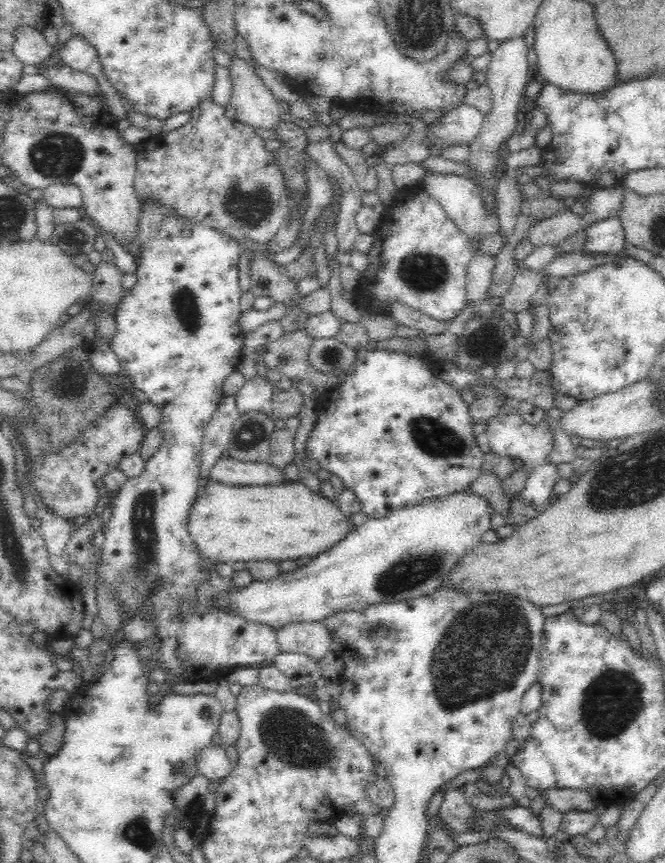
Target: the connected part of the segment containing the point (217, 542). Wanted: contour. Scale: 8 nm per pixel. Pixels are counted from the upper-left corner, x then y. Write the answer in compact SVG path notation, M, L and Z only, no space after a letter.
M209 480L203 490L199 491L192 504L188 518L187 529L194 541L200 556L210 562L233 563L258 560L296 560L299 557L310 556L331 549L339 543L350 531L354 530L350 516L346 516L336 501L332 502L315 493L306 485L297 481L287 481L284 484L229 485L220 481Z

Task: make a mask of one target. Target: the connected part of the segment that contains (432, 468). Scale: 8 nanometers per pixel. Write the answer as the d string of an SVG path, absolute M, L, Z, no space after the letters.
M366 350L357 352L356 362L350 366L350 370L346 373L346 380L334 387L334 390L326 396L322 396L320 404L315 406L315 414L317 420L313 430L306 442L305 459L318 462L321 468L328 470L331 474L336 474L343 482L343 486L351 490L361 504L361 511L372 516L386 516L389 512L396 509L406 508L412 504L418 504L422 500L434 500L440 496L448 496L456 492L464 491L466 488L480 476L481 464L485 455L481 450L483 439L476 438L473 435L473 426L475 422L469 413L469 405L463 401L458 389L452 385L445 383L440 379L441 363L424 359L423 356L410 356L402 352L394 352L388 350Z

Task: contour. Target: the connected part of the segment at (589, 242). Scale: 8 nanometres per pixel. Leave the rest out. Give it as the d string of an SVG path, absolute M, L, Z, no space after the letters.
M619 217L592 223L585 233L584 253L618 255L624 249L625 231Z

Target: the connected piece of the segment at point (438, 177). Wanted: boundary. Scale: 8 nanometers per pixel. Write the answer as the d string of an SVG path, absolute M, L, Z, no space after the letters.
M437 173L427 174L422 180L424 189L431 198L434 198L442 207L447 216L455 222L458 229L470 239L474 241L479 237L492 235L499 232L499 220L495 214L485 210L485 201L479 186L472 180L454 174L442 175Z

